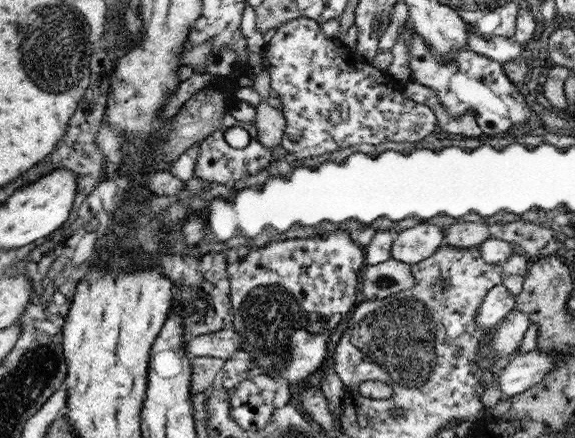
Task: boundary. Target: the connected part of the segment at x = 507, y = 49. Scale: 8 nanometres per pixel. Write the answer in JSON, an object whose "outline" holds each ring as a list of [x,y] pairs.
{"outline":[[[468,25],[468,47],[469,50],[484,55],[489,59],[494,59],[499,63],[507,63],[523,55],[524,49],[515,37],[505,37],[494,35],[485,39],[480,35],[475,35],[472,27]]]}

